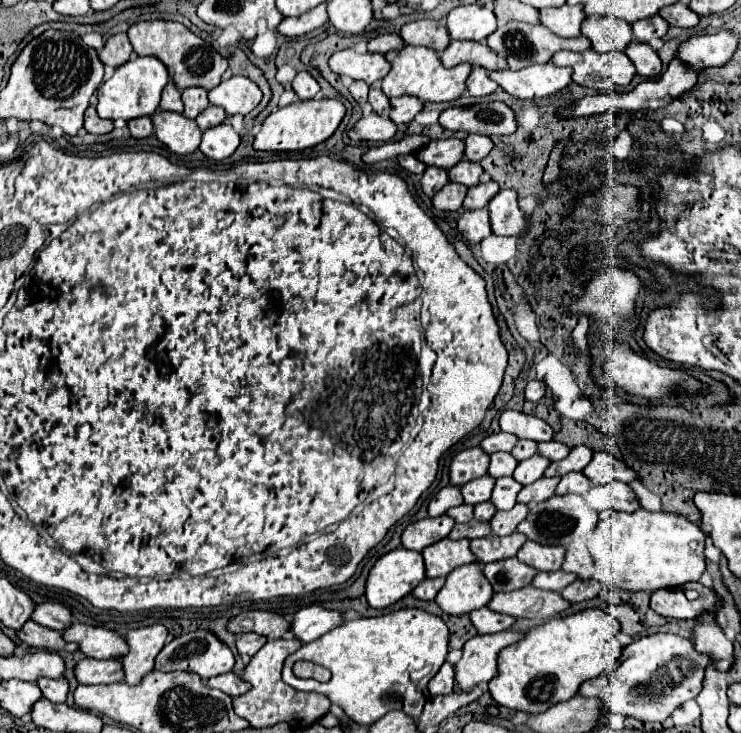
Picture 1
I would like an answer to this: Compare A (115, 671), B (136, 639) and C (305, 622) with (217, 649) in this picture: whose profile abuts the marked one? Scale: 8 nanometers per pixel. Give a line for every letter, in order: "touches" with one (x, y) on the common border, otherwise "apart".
A: apart
B: touches (158, 653)
C: apart

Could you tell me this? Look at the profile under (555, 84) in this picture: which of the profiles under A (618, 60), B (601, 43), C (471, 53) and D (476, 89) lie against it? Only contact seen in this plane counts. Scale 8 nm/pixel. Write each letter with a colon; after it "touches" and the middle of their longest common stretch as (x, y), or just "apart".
A: touches (564, 66)
B: apart
C: touches (498, 69)
D: touches (493, 79)

